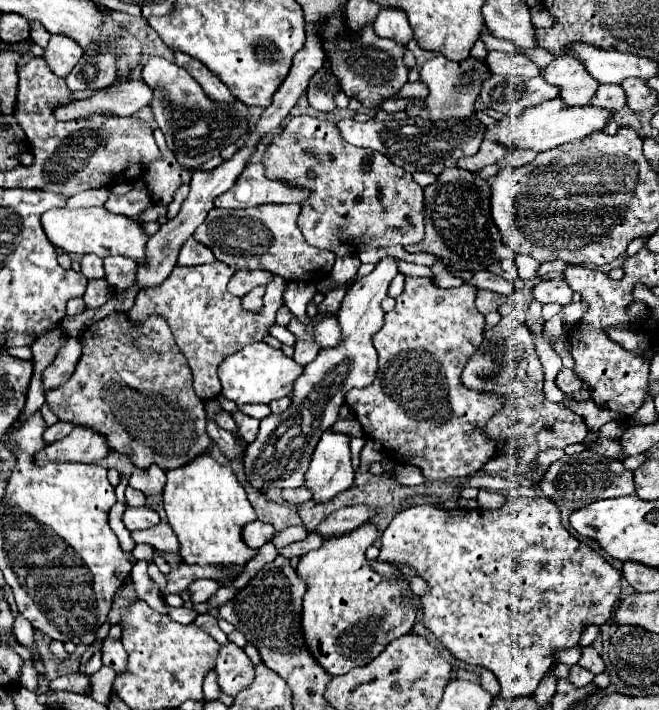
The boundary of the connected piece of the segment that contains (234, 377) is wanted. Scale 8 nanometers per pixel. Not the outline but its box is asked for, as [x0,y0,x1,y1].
[220,342,302,404]

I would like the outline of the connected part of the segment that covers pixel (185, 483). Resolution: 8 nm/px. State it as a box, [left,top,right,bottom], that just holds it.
[164,450,258,564]

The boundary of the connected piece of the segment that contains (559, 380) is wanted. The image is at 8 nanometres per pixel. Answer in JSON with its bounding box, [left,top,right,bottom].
[556,368,582,394]

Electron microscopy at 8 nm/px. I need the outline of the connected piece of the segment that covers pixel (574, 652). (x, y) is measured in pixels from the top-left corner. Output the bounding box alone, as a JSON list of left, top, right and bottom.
[554,646,580,666]

